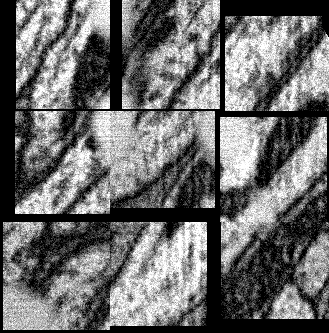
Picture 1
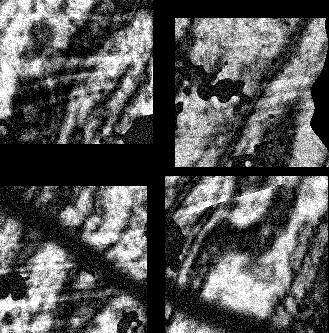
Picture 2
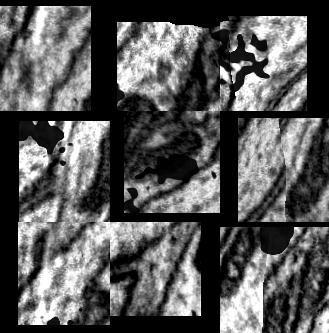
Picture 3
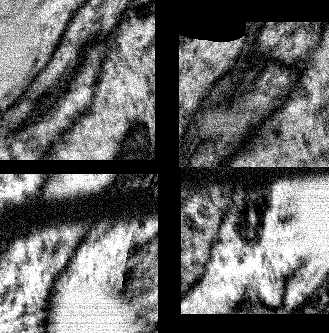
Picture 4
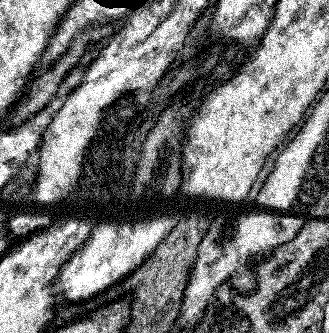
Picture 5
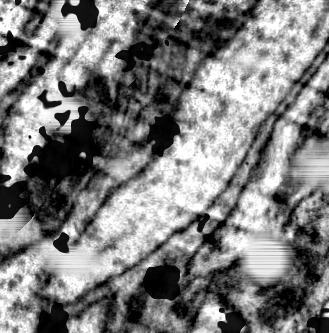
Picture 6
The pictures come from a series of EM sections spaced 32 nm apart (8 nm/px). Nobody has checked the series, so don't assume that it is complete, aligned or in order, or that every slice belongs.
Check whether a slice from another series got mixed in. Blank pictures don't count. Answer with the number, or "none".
none

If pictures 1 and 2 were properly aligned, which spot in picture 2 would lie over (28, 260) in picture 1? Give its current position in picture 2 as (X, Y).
(59, 305)

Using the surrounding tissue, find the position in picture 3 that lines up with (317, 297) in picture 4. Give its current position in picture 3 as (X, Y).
(293, 290)

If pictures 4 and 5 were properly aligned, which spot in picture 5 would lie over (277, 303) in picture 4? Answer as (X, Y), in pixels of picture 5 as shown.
(253, 294)

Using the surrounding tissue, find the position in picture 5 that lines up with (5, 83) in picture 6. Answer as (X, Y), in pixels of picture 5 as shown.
(35, 106)

